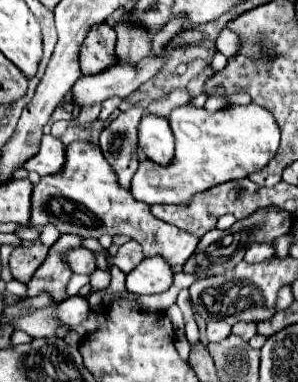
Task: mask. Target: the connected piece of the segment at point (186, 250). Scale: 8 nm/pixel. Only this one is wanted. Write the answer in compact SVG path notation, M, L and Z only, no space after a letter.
M74 141L66 147L66 163L56 175L46 175L34 185L28 225L42 229L48 223L60 233L74 233L80 237L98 239L104 233L128 235L142 245L144 257L160 255L168 265L184 265L198 245L198 237L156 219L148 203L134 199L130 191L122 189L100 147L82 141Z

